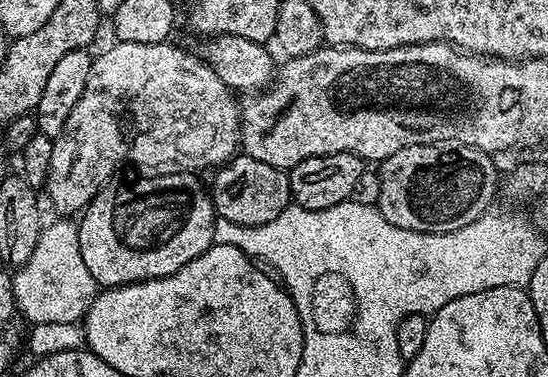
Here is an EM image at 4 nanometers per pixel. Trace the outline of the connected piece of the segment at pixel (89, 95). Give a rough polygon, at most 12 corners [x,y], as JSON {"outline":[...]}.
{"outline":[[118,41],[54,140],[46,191],[85,211],[121,163],[217,169],[235,92],[193,50]]}

